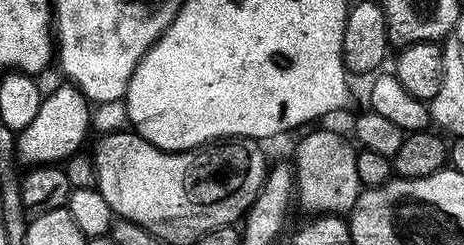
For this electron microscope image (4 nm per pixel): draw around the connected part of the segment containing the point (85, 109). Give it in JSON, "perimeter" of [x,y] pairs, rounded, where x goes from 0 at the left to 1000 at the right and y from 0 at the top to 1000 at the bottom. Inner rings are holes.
{"perimeter":[[[151,339],[106,376],[91,400],[84,461],[58,527],[39,539],[37,608],[43,649],[73,678],[119,673],[147,653],[177,600],[188,535],[196,527],[196,429],[181,384]]]}

